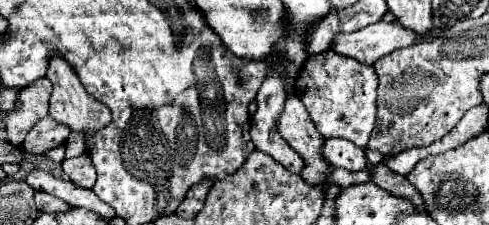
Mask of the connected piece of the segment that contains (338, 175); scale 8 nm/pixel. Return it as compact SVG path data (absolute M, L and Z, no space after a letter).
M335 169L328 178L328 183L338 184L341 187L359 184L361 181L371 181L371 175L367 175L365 169L359 171L359 173L351 173L351 171L345 171L345 169Z

